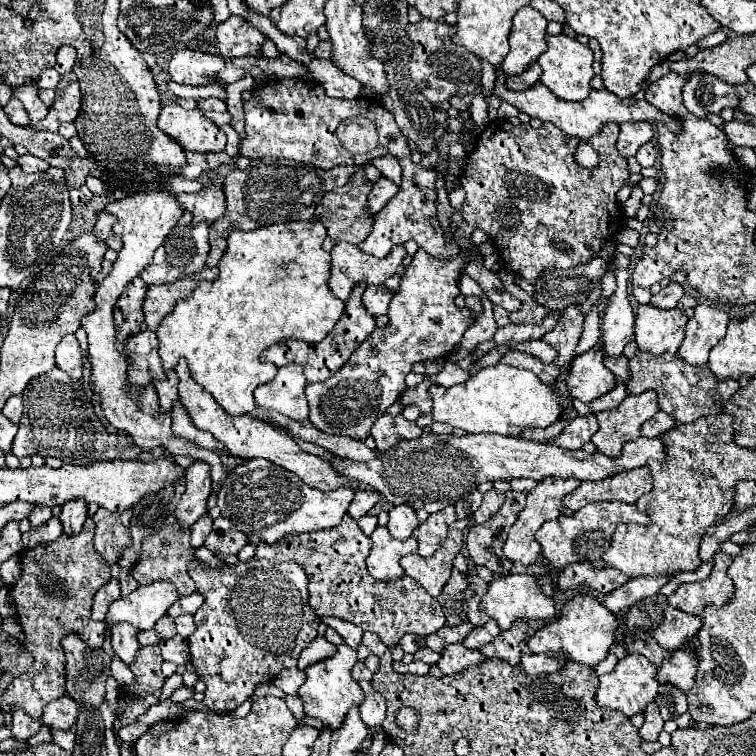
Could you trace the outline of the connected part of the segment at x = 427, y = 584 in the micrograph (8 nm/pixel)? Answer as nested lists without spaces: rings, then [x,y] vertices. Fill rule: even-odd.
[[[451,529],[445,543],[431,557],[421,557],[417,553],[405,555],[401,559],[401,567],[431,597],[437,597],[451,575],[453,559],[461,551],[461,547],[463,547],[463,533],[459,529]]]

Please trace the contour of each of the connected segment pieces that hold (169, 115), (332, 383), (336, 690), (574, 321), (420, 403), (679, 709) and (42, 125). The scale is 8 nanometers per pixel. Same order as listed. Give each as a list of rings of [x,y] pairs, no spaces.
[[[165,105],[157,117],[157,127],[185,151],[209,153],[225,149],[225,133],[199,109],[185,111],[179,105]]]
[[[423,249],[415,253],[411,265],[401,275],[399,291],[395,291],[391,299],[389,323],[383,329],[377,327],[331,379],[307,385],[309,421],[315,429],[365,441],[371,425],[405,389],[405,377],[411,373],[413,363],[447,359],[451,355],[465,329],[471,325],[469,309],[457,309],[453,303],[459,295],[463,265],[465,259],[461,255],[451,255],[447,261],[439,261]]]
[[[345,643],[337,645],[337,651],[331,657],[317,661],[305,669],[307,679],[297,691],[305,713],[321,719],[321,723],[333,731],[341,727],[347,711],[353,705],[361,705],[361,701],[363,701],[363,691],[357,685],[357,681],[351,677],[351,667],[355,665],[355,661],[357,661],[357,653],[353,653],[353,649],[349,645],[345,645]]]
[[[567,307],[565,313],[561,313],[561,317],[559,317],[559,325],[543,337],[551,347],[557,349],[559,357],[555,359],[555,363],[559,367],[573,361],[573,351],[579,343],[583,319],[585,317],[579,313],[579,307]]]
[[[425,379],[423,383],[419,383],[415,389],[405,389],[399,397],[399,401],[403,401],[405,405],[411,405],[415,403],[423,413],[429,413],[433,409],[433,403],[431,403],[431,397],[429,397],[429,387],[435,385],[431,383],[429,379]]]
[[[659,685],[659,693],[655,697],[655,703],[659,705],[659,711],[661,711],[661,717],[665,721],[669,719],[675,719],[677,715],[685,713],[687,711],[687,699],[685,699],[685,693],[671,687],[671,685]]]
[[[71,83],[57,95],[55,103],[49,107],[47,117],[37,121],[37,123],[31,123],[29,129],[35,129],[35,131],[57,131],[61,123],[75,121],[75,117],[79,113],[79,107],[81,107],[79,83]]]

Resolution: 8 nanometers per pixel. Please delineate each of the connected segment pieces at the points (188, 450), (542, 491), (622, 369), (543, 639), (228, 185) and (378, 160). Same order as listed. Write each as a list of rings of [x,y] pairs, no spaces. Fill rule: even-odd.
[[[151,189],[151,191],[131,193],[131,195],[127,195],[119,201],[109,201],[105,205],[105,211],[117,217],[117,225],[113,227],[113,231],[115,231],[117,237],[121,237],[123,249],[119,251],[119,257],[113,263],[111,273],[101,283],[97,283],[97,293],[95,293],[95,299],[93,299],[95,309],[89,315],[85,315],[83,321],[81,321],[81,325],[83,325],[83,329],[87,331],[87,337],[89,337],[89,361],[91,361],[91,367],[93,367],[91,387],[93,387],[95,393],[101,395],[103,413],[113,427],[131,435],[133,441],[141,449],[161,447],[161,449],[169,451],[171,455],[189,455],[191,459],[207,461],[211,465],[213,489],[217,489],[219,481],[225,477],[225,469],[219,461],[219,455],[215,451],[207,451],[207,449],[201,449],[201,447],[189,443],[187,439],[179,439],[171,433],[171,416],[169,413],[161,415],[155,387],[147,385],[143,393],[135,391],[129,385],[129,379],[127,379],[127,357],[125,357],[125,353],[121,355],[115,349],[115,335],[117,333],[115,333],[115,325],[113,325],[113,307],[115,307],[119,295],[123,293],[125,285],[131,279],[135,279],[151,263],[155,249],[163,243],[167,233],[177,225],[179,217],[183,215],[183,209],[179,209],[177,197],[171,195],[169,191]],[[135,399],[139,399],[141,405],[137,405]]]
[[[547,477],[543,479],[533,491],[527,493],[527,507],[519,513],[519,519],[517,523],[511,527],[509,531],[509,537],[503,545],[503,553],[507,559],[511,559],[513,563],[523,563],[523,565],[531,565],[537,561],[539,557],[539,551],[541,551],[541,545],[537,543],[535,539],[535,531],[545,523],[545,521],[551,521],[551,519],[557,519],[561,513],[573,513],[571,509],[567,509],[563,505],[563,497],[569,495],[573,489],[579,487],[579,479],[559,479],[559,477]]]
[[[605,355],[605,365],[615,373],[615,377],[617,377],[617,381],[619,383],[625,383],[627,381],[627,363],[621,363],[621,357],[617,357],[617,359],[613,359],[613,357],[607,357]]]
[[[579,593],[577,597],[569,599],[563,609],[561,609],[561,617],[545,627],[541,627],[529,641],[529,649],[533,653],[547,653],[551,657],[557,657],[557,653],[567,653],[571,661],[575,663],[585,663],[589,667],[597,665],[601,659],[607,657],[609,647],[615,641],[615,629],[617,629],[617,619],[615,615],[601,605],[601,601],[597,601],[595,597],[591,597],[589,593]]]
[[[259,159],[251,161],[245,171],[231,171],[225,179],[225,197],[227,207],[223,217],[209,225],[209,257],[207,265],[215,267],[225,253],[225,237],[233,229],[251,231],[271,223],[285,223],[285,221],[311,221],[315,207],[333,187],[341,187],[349,181],[349,177],[363,167],[343,165],[331,171],[323,171],[313,165],[303,165],[297,161],[279,161],[279,159]]]
[[[385,155],[385,157],[375,157],[371,161],[371,165],[375,165],[381,175],[389,177],[391,181],[395,181],[397,185],[401,183],[401,167],[399,167],[399,161],[393,157],[393,155]]]

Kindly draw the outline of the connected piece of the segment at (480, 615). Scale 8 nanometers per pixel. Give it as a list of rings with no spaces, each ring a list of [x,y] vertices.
[[[468,604],[468,607],[467,618],[475,627],[483,626],[491,619],[484,611],[478,611],[480,604]]]

